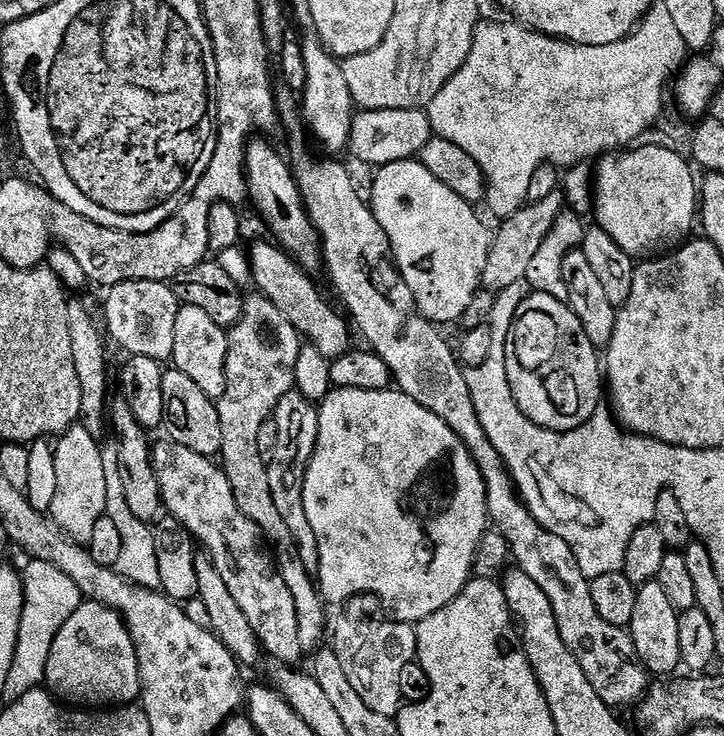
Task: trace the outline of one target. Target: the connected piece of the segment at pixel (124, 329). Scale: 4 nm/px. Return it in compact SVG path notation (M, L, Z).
M131 280L113 284L107 289L107 292L108 301L104 304L102 320L106 325L107 335L112 340L116 339L117 346L125 348L128 356L141 356L161 362L171 361L174 354L174 322L178 322L178 310L182 306L171 287L163 280Z

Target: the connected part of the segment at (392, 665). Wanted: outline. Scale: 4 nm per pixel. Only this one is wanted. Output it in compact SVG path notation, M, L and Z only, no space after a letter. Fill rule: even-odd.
M353 596L343 605L340 617L335 617L336 641L334 647L338 662L346 669L346 675L358 690L362 702L377 714L397 717L404 697L404 671L408 663L416 660L416 629L389 618L380 601L374 596Z

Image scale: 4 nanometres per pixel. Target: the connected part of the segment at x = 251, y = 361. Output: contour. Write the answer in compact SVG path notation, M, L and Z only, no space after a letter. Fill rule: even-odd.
M259 294L245 299L238 322L227 329L227 334L226 394L222 394L216 406L222 422L222 467L230 482L230 490L234 490L238 510L260 527L261 537L271 547L272 544L276 547L274 567L282 582L290 586L290 594L294 594L294 610L298 610L298 639L302 641L305 653L312 654L325 643L324 627L327 624L329 627L330 616L328 620L324 613L324 598L313 573L308 572L302 562L290 526L286 526L282 514L278 514L278 506L274 506L266 456L258 446L258 430L262 430L262 422L273 419L280 399L293 391L296 382L294 368L298 366L302 336L274 302Z

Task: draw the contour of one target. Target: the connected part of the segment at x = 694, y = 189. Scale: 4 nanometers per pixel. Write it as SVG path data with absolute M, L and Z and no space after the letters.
M632 148L619 154L608 154L594 168L594 215L595 223L626 254L633 258L648 258L653 253L675 249L689 239L688 231L698 220L698 180L692 177L693 165L679 156L679 151L670 148Z

